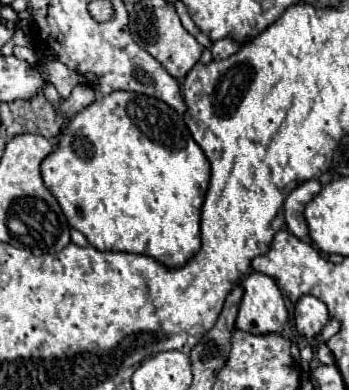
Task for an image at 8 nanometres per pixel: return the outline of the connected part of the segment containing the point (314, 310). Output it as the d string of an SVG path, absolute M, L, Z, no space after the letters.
M306 294L294 306L294 322L298 332L304 336L316 336L328 320L330 318L328 318L326 304L316 296Z

